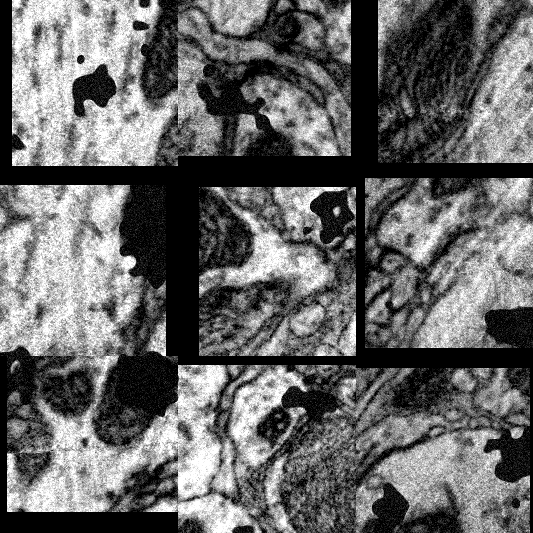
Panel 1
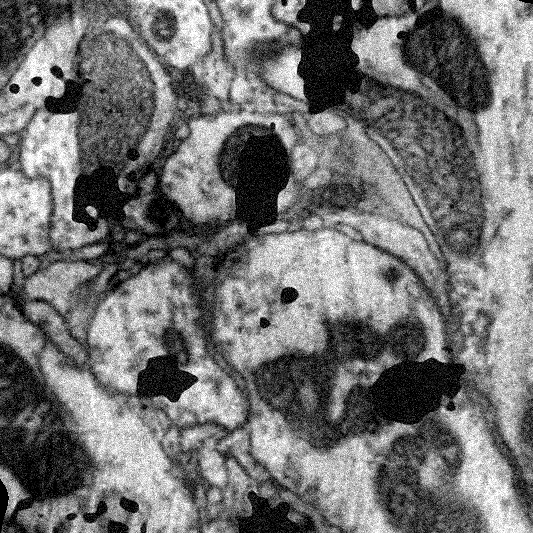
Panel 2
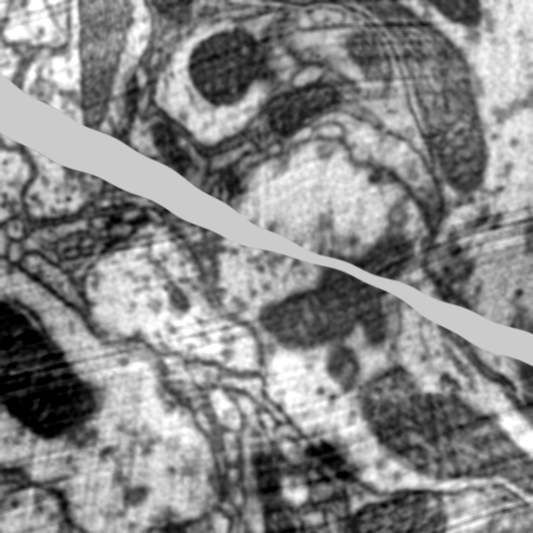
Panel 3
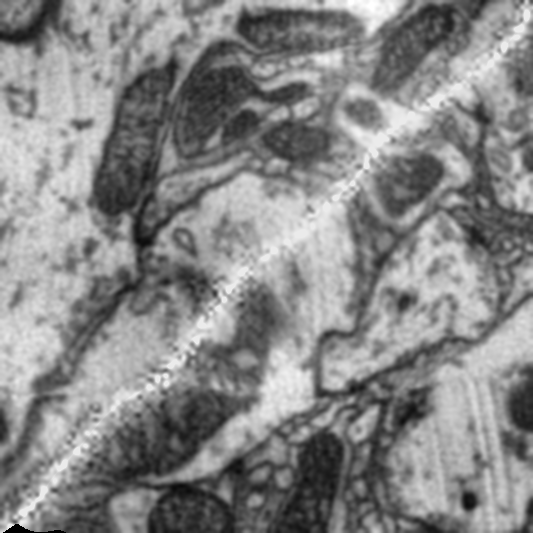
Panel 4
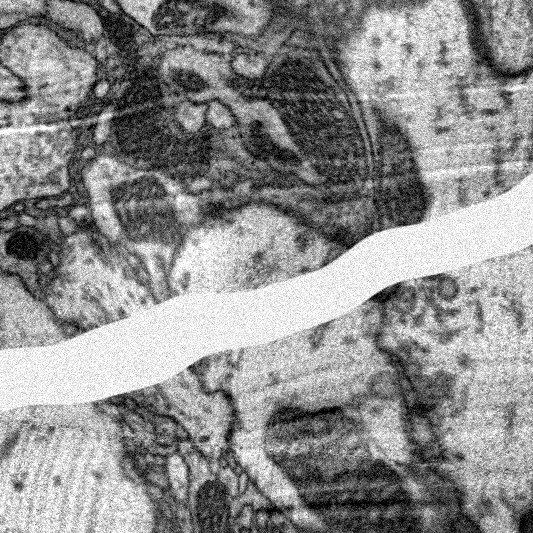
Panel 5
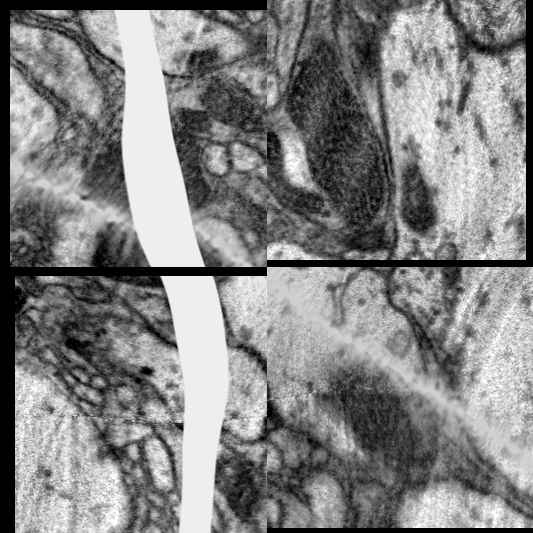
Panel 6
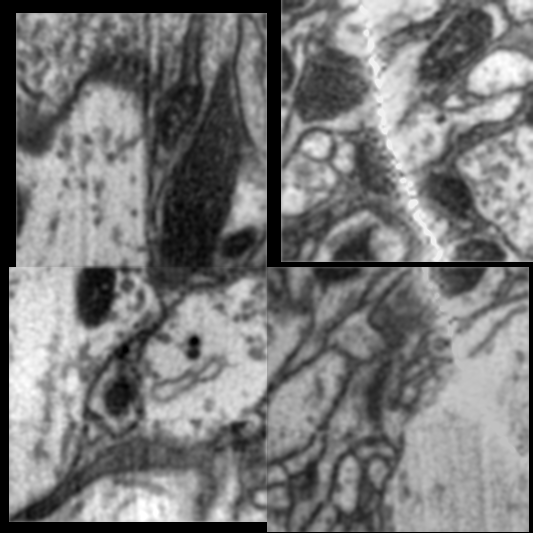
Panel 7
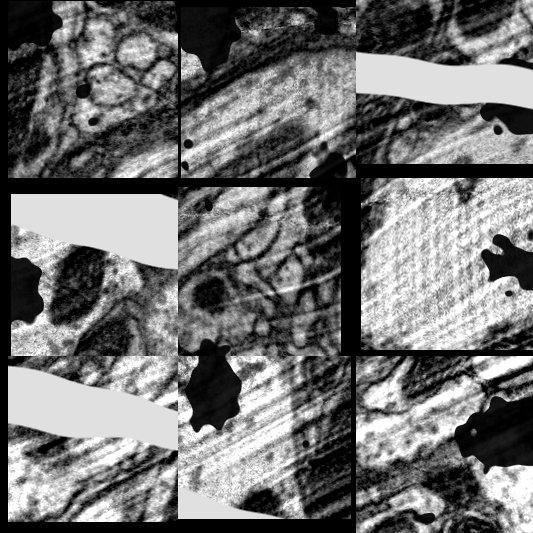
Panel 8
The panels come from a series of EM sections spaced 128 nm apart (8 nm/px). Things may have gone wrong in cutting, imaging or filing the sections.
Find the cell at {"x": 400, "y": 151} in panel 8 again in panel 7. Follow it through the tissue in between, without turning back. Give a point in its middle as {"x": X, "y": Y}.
{"x": 411, "y": 390}

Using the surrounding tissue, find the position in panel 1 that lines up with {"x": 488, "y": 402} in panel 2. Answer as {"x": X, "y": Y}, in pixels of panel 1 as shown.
{"x": 498, "y": 38}

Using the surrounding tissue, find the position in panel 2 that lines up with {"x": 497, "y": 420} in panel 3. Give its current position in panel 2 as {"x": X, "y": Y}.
{"x": 486, "y": 503}

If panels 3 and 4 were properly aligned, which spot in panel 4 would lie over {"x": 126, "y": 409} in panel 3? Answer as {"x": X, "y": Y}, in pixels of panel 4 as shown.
{"x": 463, "y": 413}

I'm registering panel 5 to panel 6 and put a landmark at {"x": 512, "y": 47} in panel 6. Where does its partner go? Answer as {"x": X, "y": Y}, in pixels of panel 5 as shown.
{"x": 524, "y": 83}

